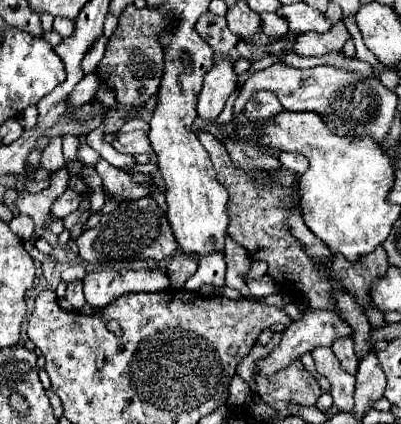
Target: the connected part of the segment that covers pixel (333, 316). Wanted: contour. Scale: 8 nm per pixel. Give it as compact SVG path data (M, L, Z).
M307 309L299 321L293 321L289 325L289 329L281 337L281 343L269 353L269 357L257 363L259 365L259 373L271 375L271 373L283 369L283 367L291 365L303 353L313 351L315 347L331 347L333 339L343 337L343 335L351 335L351 333L353 333L353 329L345 321L341 321L341 317L335 311L311 311L311 309Z

